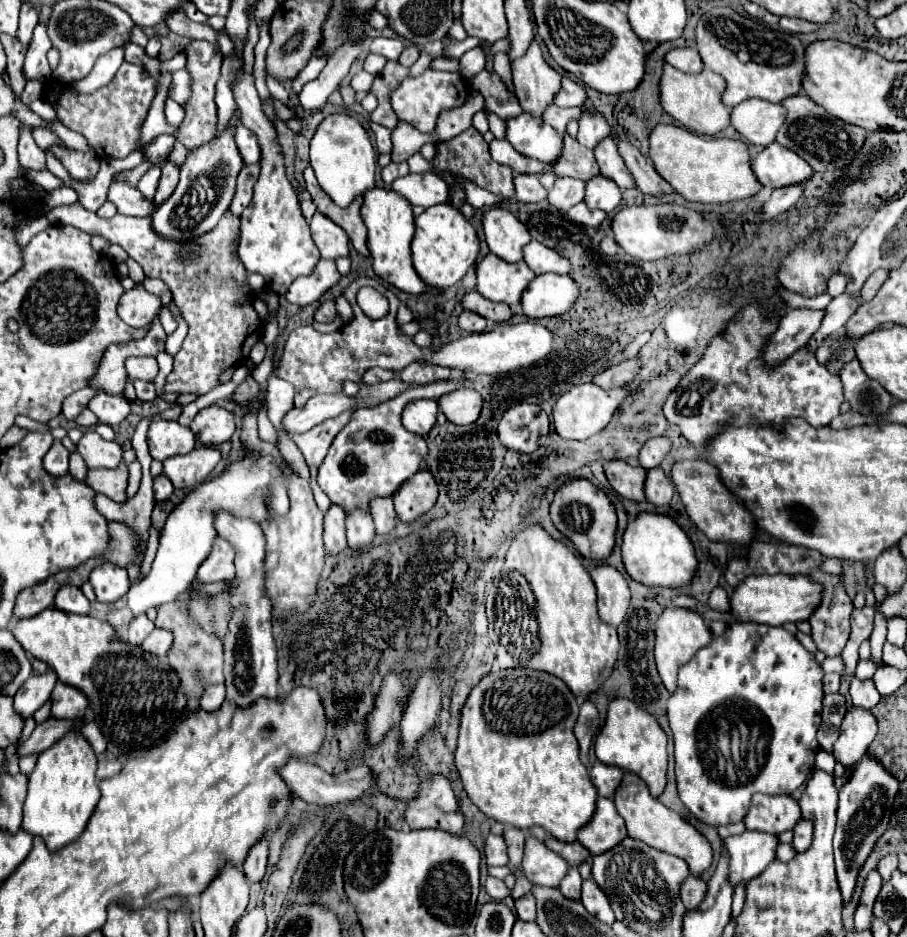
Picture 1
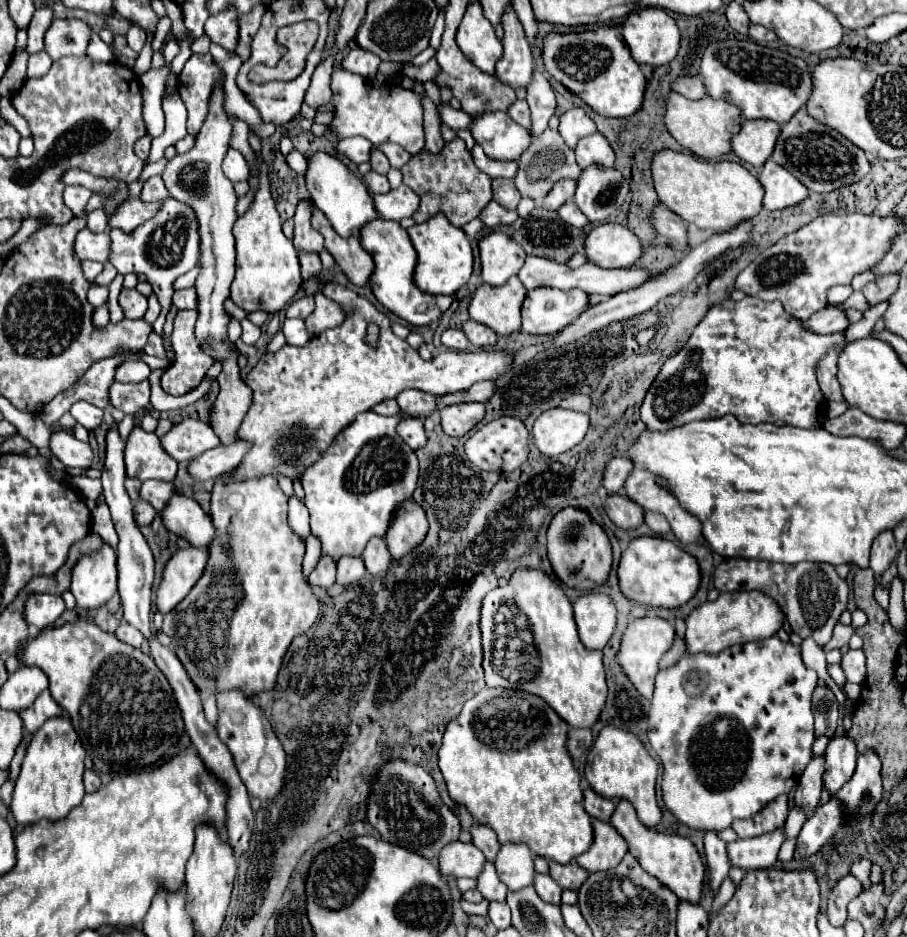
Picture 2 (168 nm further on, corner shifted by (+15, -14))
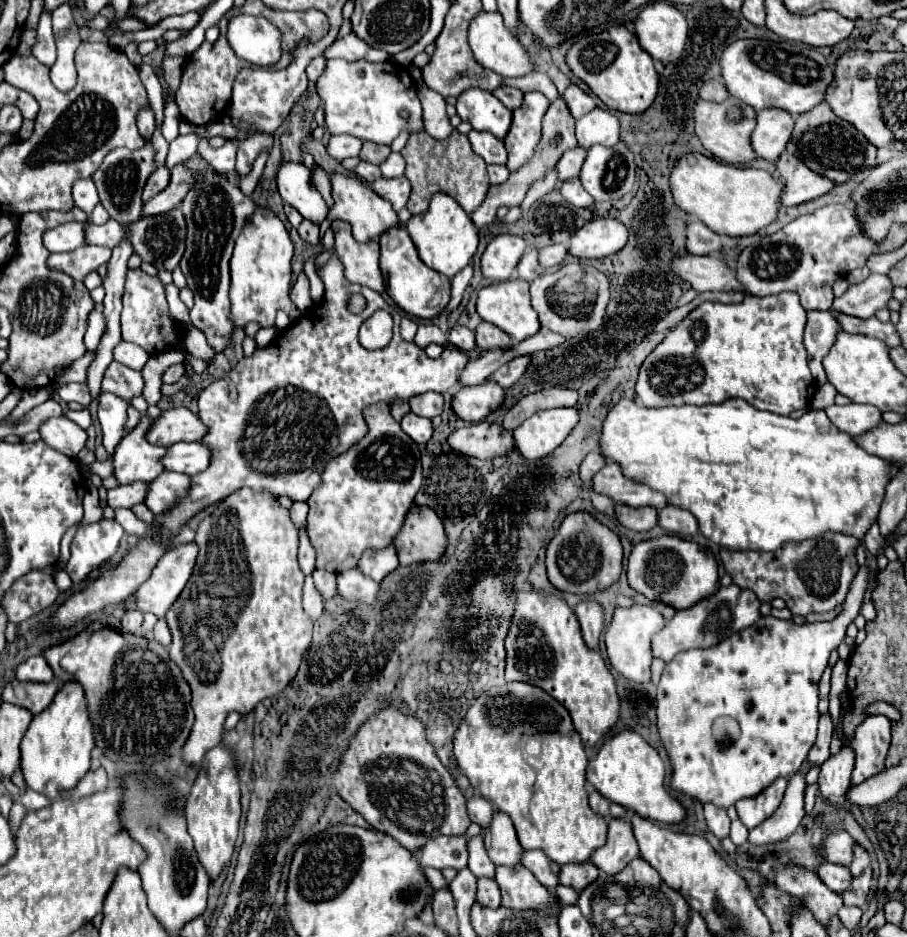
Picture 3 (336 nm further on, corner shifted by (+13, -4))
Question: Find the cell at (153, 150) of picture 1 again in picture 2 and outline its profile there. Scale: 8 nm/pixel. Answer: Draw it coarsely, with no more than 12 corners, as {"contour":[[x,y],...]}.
{"contour":[[148,134],[136,142],[134,152],[138,158],[146,160],[150,154]]}

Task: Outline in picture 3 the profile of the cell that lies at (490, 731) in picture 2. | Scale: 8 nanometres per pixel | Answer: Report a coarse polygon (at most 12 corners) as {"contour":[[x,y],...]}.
{"contour":[[542,688],[482,692],[454,756],[522,848],[588,862],[584,744]]}

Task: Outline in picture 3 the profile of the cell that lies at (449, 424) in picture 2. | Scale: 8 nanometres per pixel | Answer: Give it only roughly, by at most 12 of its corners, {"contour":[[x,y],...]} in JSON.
{"contour":[[486,380],[460,388],[452,408],[478,422],[502,406],[506,390]]}

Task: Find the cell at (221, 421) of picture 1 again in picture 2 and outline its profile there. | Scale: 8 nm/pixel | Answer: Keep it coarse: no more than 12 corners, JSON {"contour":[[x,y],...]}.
{"contour":[[182,420],[162,438],[176,462],[220,444],[210,424]]}

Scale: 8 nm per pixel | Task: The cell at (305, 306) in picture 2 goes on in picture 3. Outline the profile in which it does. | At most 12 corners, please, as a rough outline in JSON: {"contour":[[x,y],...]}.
{"contour":[[304,272],[290,290],[290,298],[300,312],[312,308],[310,286]]}

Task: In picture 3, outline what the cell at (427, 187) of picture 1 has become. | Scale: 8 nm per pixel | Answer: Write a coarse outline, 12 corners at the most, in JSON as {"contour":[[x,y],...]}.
{"contour":[[406,176],[368,184],[378,196],[402,210],[410,196]]}

